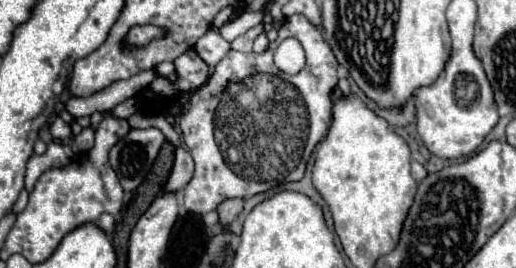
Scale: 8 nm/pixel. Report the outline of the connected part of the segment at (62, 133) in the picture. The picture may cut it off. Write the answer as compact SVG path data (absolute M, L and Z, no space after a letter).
M56 117L54 121L52 121L52 127L50 127L50 131L52 131L52 135L54 135L54 139L68 139L70 135L72 135L72 129L70 129L70 125L68 123L64 123L60 117Z

